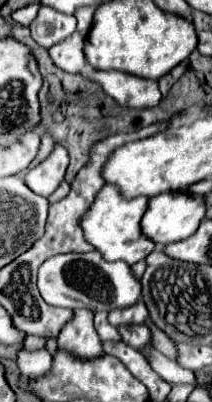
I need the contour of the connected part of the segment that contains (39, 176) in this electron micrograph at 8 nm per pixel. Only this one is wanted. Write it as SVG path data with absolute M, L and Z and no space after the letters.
M55 144L53 152L35 168L29 170L29 174L25 176L25 182L29 184L29 188L33 188L33 192L47 198L63 182L67 166L69 166L67 148L61 144Z

